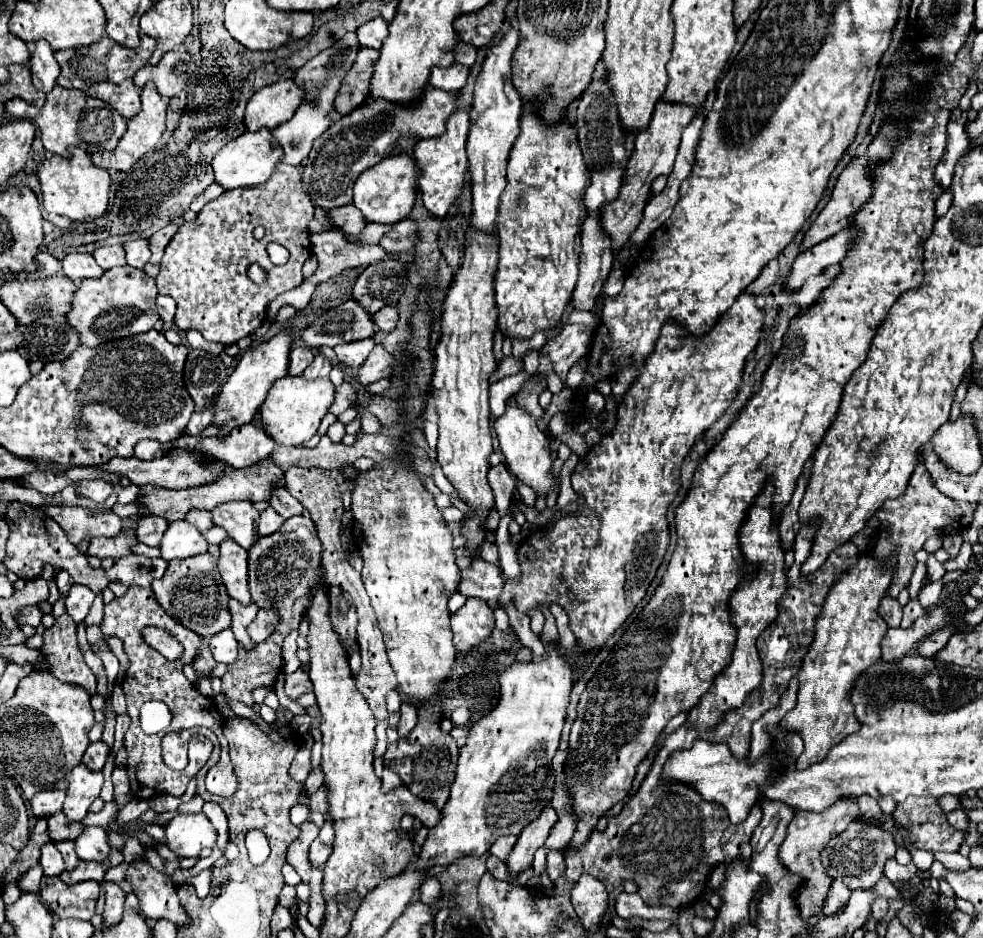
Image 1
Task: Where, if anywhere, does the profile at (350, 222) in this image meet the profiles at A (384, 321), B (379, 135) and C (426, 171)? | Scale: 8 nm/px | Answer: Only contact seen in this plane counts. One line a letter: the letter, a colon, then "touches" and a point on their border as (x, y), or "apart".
A: apart
B: touches (339, 206)
C: apart

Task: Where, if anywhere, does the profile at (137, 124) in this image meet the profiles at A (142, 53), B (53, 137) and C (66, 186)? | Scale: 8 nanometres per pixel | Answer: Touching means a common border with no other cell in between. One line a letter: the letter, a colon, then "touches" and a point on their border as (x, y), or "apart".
A: touches (140, 105)
B: touches (116, 144)
C: touches (95, 165)

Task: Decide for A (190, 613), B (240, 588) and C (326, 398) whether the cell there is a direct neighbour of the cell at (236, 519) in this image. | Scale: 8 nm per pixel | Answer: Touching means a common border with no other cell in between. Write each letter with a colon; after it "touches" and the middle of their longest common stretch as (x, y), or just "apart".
A: apart
B: touches (237, 543)
C: apart

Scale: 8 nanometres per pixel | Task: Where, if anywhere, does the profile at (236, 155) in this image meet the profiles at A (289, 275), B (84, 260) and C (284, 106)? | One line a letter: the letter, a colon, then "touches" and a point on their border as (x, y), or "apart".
A: touches (257, 185)
B: apart
C: touches (259, 129)

